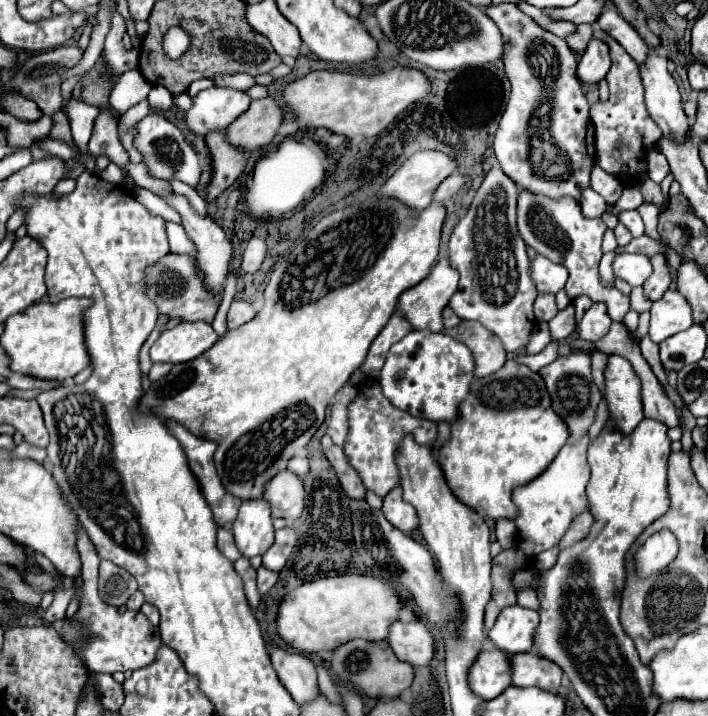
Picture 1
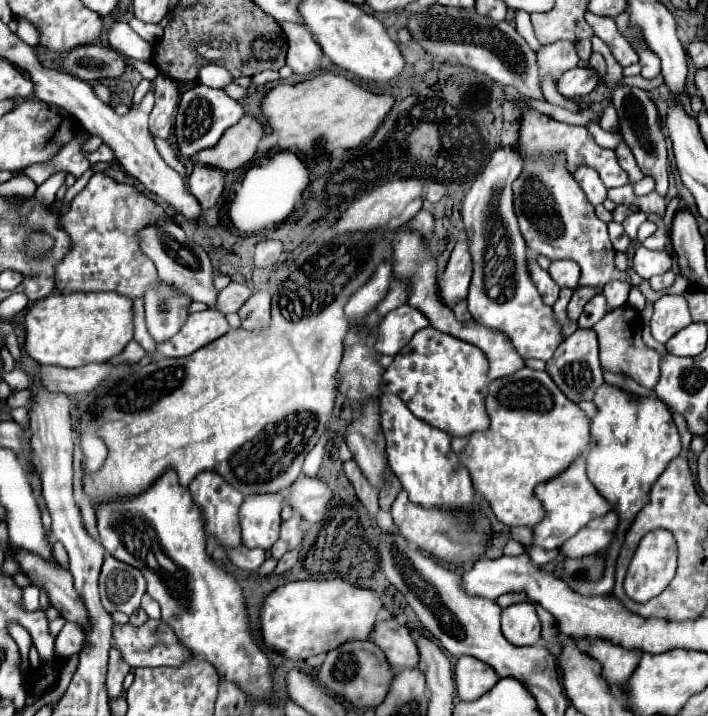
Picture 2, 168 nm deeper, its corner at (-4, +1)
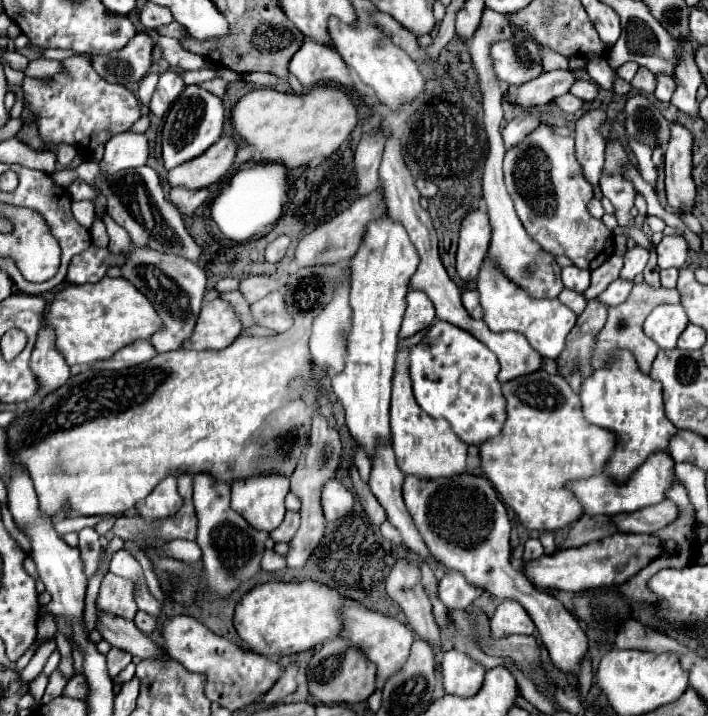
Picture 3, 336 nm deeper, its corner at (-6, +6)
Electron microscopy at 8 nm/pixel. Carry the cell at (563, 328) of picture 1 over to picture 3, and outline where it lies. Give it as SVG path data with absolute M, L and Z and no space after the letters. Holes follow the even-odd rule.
M616 254L610 256L600 268L596 268L596 270L592 272L592 282L590 282L588 290L582 292L582 296L584 296L586 300L598 298L598 294L604 292L604 290L608 288L608 284L618 278L620 268L622 268L622 256L616 256Z

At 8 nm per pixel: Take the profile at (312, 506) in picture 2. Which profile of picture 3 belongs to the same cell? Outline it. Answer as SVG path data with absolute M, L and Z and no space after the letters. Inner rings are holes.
M330 478L330 482L326 482L322 488L322 510L326 522L334 522L346 516L352 510L352 506L354 506L352 492L348 492L340 480Z

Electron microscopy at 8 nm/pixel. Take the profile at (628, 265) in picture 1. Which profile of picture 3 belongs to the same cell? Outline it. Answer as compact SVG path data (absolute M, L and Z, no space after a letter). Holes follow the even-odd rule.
M664 236L660 244L656 244L658 266L660 268L680 268L688 254L688 244L682 236Z

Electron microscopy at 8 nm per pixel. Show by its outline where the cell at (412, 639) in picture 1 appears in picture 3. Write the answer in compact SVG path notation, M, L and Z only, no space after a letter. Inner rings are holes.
M356 604L346 606L342 618L344 618L344 636L348 636L354 646L362 648L364 654L378 666L378 678L388 678L406 664L410 656L410 646L414 642L414 634L406 624L380 612L360 608Z

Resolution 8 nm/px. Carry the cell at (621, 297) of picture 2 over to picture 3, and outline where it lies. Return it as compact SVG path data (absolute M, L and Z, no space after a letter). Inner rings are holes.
M636 246L634 250L628 250L624 254L624 268L620 270L622 280L632 280L636 274L640 274L648 262L648 250L642 246Z

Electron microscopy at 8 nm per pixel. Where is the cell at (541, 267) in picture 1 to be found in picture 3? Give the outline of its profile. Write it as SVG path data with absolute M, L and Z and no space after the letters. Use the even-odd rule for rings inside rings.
M566 266L562 268L562 282L566 288L574 292L584 292L590 286L590 272L578 266Z

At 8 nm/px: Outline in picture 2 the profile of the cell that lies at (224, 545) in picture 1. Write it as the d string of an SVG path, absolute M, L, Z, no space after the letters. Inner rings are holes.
M238 547L238 549L230 549L226 551L228 559L246 571L258 571L258 567L264 563L266 559L266 551L264 549L248 549L248 547Z

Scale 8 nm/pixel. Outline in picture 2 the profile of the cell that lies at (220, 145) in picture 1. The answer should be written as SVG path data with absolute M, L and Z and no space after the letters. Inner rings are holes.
M194 167L188 177L188 191L198 199L202 209L210 209L216 205L218 197L224 189L224 173L212 171L210 167Z

